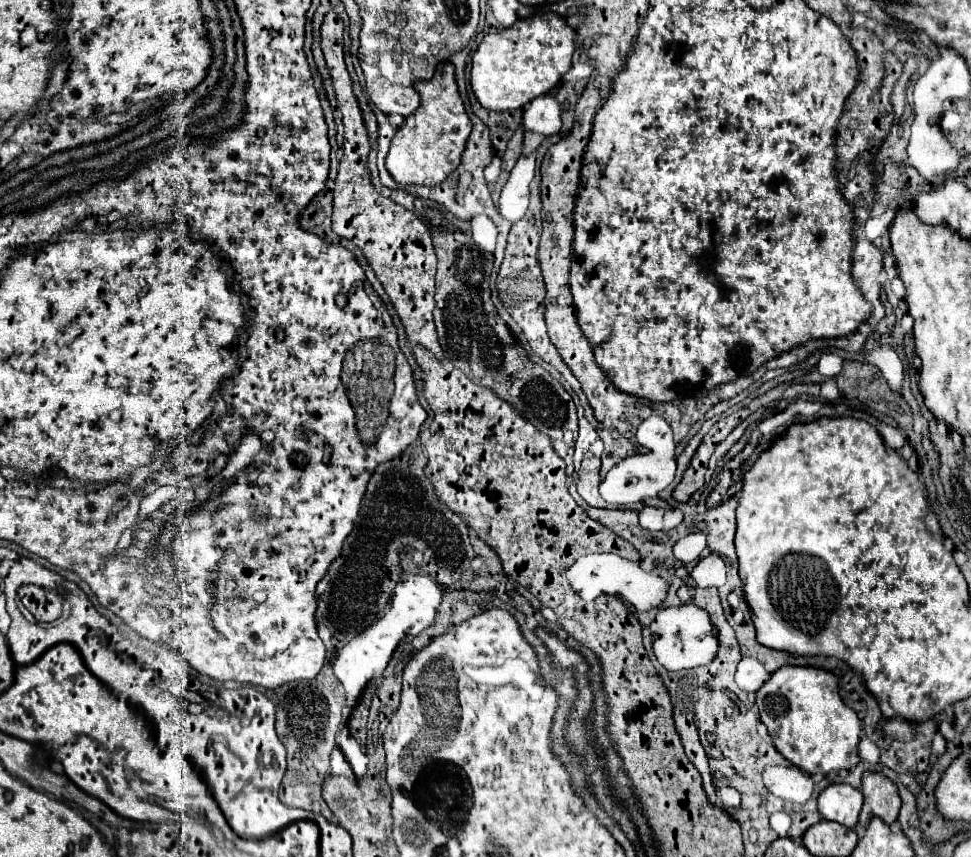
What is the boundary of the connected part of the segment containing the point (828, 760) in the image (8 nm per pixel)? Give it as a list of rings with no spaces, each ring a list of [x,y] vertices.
[[[781,666],[771,674],[771,678],[755,692],[755,704],[759,708],[761,722],[767,726],[769,736],[773,738],[773,746],[797,768],[809,774],[827,774],[849,770],[857,766],[857,744],[861,736],[861,722],[857,712],[843,704],[839,696],[839,682],[831,672],[811,666]]]

